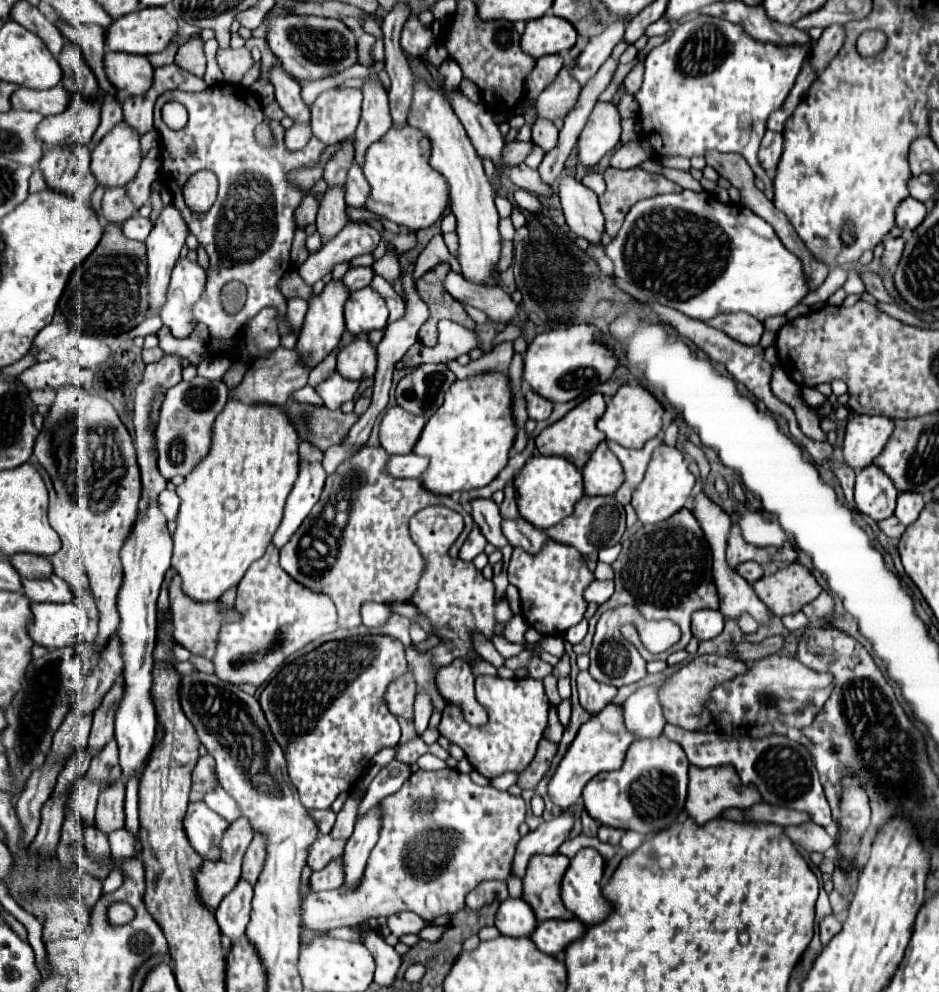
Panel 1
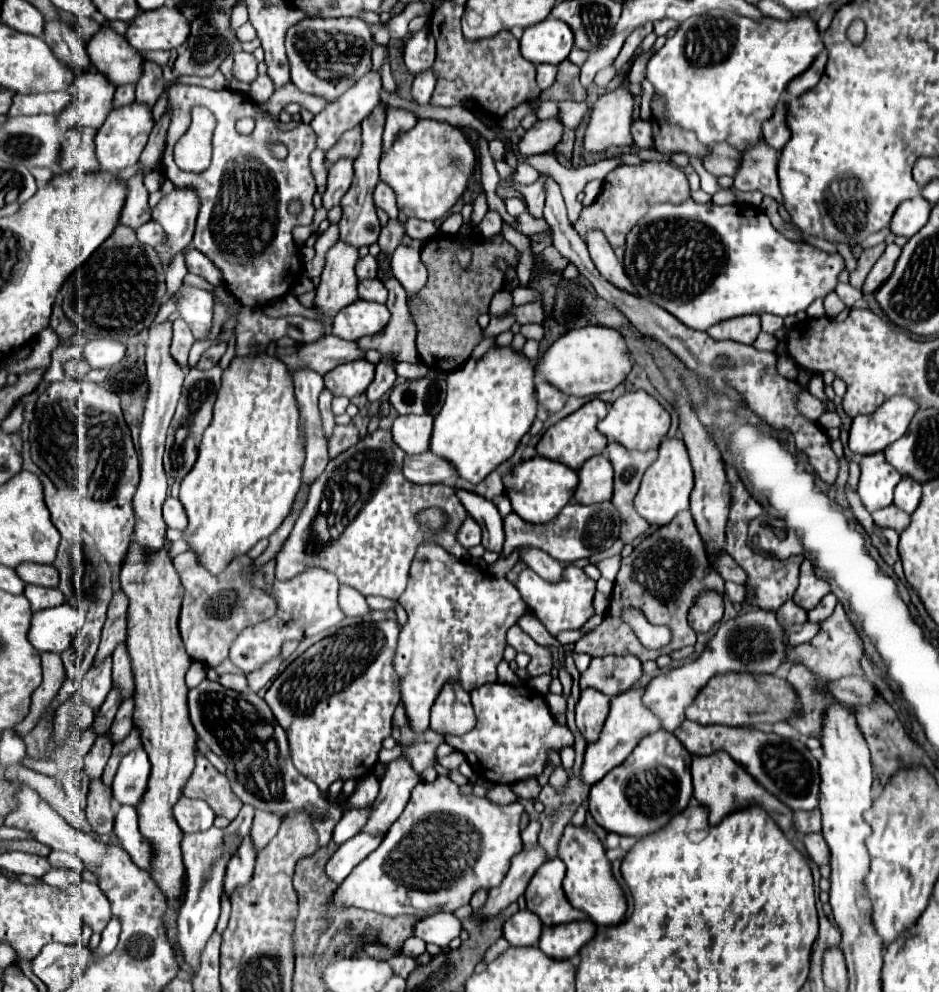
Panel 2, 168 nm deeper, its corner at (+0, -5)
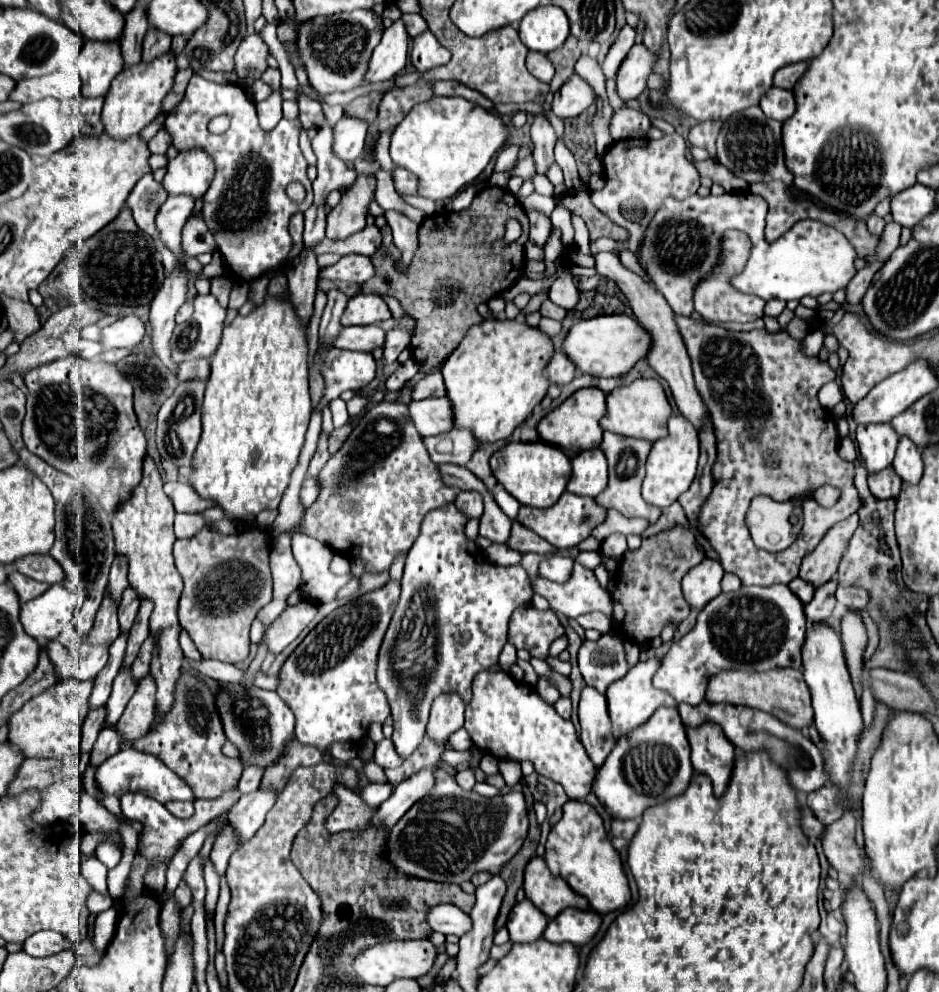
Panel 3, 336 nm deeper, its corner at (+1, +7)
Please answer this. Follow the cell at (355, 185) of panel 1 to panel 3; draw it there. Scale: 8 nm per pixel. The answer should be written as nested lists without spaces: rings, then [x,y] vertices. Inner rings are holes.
[[[397,168],[393,172],[393,180],[395,180],[395,188],[399,194],[417,196],[417,176],[413,176],[413,172],[409,172],[405,168]]]

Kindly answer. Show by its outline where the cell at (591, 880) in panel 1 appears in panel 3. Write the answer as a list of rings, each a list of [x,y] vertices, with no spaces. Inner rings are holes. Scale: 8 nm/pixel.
[[[569,800],[563,804],[563,818],[549,832],[543,858],[551,874],[565,878],[569,888],[585,896],[591,908],[599,914],[625,908],[631,900],[631,890],[619,852],[613,848],[597,810],[583,800]]]

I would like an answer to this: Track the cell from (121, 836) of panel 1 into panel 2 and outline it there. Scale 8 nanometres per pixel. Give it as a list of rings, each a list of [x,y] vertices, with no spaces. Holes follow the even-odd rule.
[[[134,806],[118,808],[116,820],[114,820],[114,834],[118,838],[118,844],[130,854],[134,864],[138,864],[138,868],[142,870],[148,870],[152,862],[152,850],[138,830],[138,816]]]

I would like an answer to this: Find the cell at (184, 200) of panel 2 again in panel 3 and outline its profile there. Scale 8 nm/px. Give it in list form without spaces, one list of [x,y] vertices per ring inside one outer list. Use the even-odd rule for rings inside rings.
[[[191,148],[169,160],[163,186],[169,194],[191,194],[193,198],[199,198],[207,192],[213,172],[213,158],[207,152],[201,152],[201,148]]]

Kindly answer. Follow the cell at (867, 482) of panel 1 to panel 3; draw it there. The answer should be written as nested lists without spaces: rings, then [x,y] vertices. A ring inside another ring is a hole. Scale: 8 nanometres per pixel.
[[[859,424],[857,444],[869,474],[879,472],[893,464],[899,436],[893,432],[891,424]]]

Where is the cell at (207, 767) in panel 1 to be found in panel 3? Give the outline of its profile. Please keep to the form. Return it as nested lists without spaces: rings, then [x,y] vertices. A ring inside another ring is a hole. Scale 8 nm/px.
[[[181,670],[181,680],[177,682],[173,708],[159,720],[153,722],[149,732],[131,744],[131,748],[149,752],[157,756],[169,770],[183,778],[195,798],[219,798],[227,788],[235,786],[241,778],[243,766],[237,758],[227,758],[221,750],[227,742],[221,728],[221,718],[213,704],[213,690],[189,670]]]

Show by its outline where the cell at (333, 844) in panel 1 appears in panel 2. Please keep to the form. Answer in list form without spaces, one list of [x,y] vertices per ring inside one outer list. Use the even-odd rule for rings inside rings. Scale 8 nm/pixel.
[[[350,810],[346,812],[340,822],[336,824],[334,828],[334,834],[332,834],[332,842],[336,846],[344,844],[346,840],[350,840],[352,836],[356,836],[360,832],[360,828],[366,824],[366,816],[368,816],[370,810]]]

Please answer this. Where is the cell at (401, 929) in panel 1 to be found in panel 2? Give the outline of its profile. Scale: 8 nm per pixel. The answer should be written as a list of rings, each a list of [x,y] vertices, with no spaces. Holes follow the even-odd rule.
[[[434,914],[416,922],[414,936],[436,946],[448,946],[450,940],[460,936],[460,930],[462,924],[454,914]]]

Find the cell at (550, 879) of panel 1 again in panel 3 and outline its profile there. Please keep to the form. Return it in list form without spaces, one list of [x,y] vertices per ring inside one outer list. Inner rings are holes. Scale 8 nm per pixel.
[[[535,856],[525,868],[523,882],[525,896],[549,918],[557,916],[561,910],[573,906],[579,910],[589,908],[589,902],[583,896],[577,896],[561,878],[553,878],[545,860]]]

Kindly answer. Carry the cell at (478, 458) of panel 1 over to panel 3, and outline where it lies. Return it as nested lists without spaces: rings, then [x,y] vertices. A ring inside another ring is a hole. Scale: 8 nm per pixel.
[[[487,318],[485,322],[473,326],[461,344],[451,352],[451,356],[443,362],[441,374],[445,378],[447,396],[453,402],[455,428],[469,428],[477,442],[497,442],[507,440],[513,430],[533,412],[533,408],[545,398],[549,388],[549,378],[545,376],[545,366],[553,356],[551,338],[541,332],[537,326],[529,326],[519,320],[499,320]]]

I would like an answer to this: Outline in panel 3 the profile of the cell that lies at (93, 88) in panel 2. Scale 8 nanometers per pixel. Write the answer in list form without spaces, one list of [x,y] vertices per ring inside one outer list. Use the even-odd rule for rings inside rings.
[[[85,40],[79,54],[79,74],[83,80],[85,96],[105,96],[111,80],[123,70],[123,56],[119,40],[113,44],[97,44],[97,40]]]

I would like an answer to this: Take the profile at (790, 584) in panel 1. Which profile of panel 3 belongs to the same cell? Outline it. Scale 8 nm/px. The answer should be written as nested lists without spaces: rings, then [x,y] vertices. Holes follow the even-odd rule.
[[[851,514],[849,518],[831,526],[831,530],[823,536],[819,546],[803,558],[799,576],[813,586],[821,586],[829,582],[837,574],[837,566],[843,558],[843,552],[849,546],[853,532],[859,526],[859,516]]]

